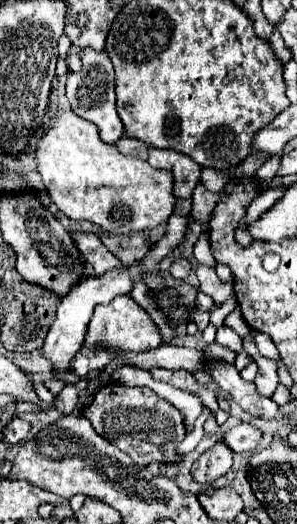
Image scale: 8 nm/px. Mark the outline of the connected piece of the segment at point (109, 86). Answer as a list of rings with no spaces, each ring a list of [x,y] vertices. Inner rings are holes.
[[[91,47],[83,49],[81,71],[69,75],[67,85],[65,85],[65,95],[71,103],[73,113],[77,113],[79,117],[97,125],[101,141],[117,143],[121,139],[121,135],[123,135],[121,119],[117,117],[117,111],[115,111],[115,73],[113,73],[111,59],[107,57],[107,51],[95,51]]]

